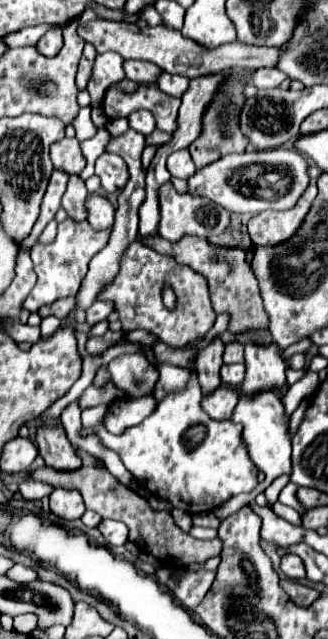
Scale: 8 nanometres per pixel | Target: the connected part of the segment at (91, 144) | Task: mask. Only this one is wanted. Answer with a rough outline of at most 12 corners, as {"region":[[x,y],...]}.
{"region":[[93,107],[96,137],[82,141],[86,167],[82,179],[94,175],[94,159],[106,151],[112,135],[100,122],[100,110]]}

